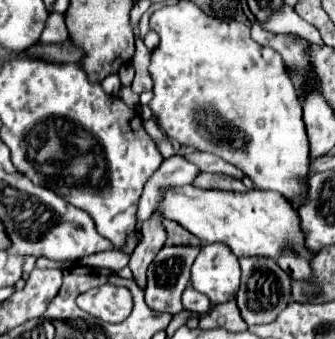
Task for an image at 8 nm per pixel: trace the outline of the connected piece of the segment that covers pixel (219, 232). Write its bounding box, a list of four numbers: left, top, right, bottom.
[158,186,316,262]

